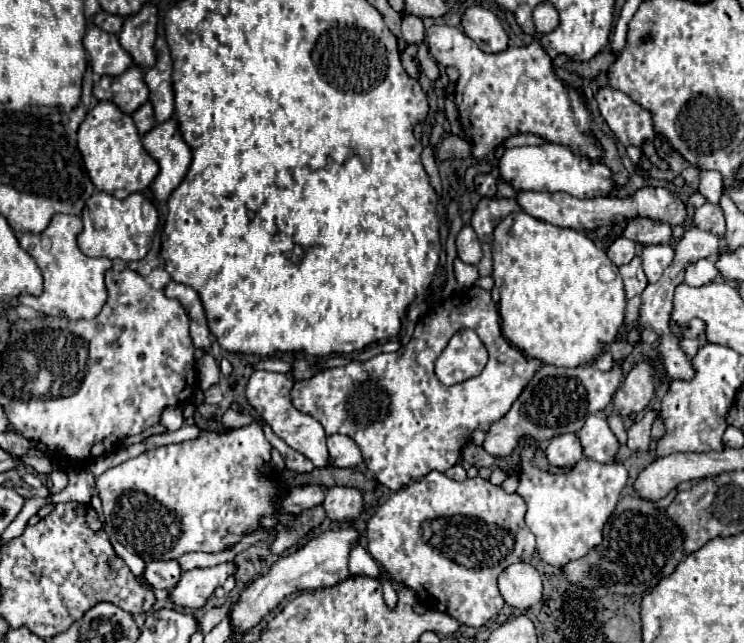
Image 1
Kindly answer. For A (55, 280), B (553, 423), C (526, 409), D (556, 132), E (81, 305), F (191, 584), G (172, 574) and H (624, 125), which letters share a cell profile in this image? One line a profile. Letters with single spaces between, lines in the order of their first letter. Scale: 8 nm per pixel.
A E
B C
D
F
G
H

